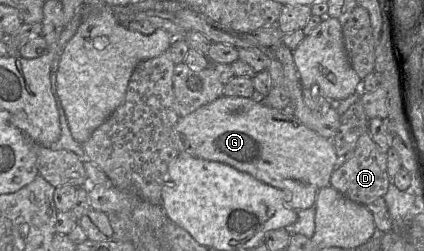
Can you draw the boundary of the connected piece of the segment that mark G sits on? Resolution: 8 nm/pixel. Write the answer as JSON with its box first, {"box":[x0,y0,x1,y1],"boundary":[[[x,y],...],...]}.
{"box":[172,95,335,208],"boundary":[[[222,95],[185,117],[172,129],[180,154],[218,161],[250,174],[258,181],[285,191],[286,206],[311,208],[318,192],[330,185],[335,170],[333,141],[306,127],[294,115],[286,115],[251,98]]]}

